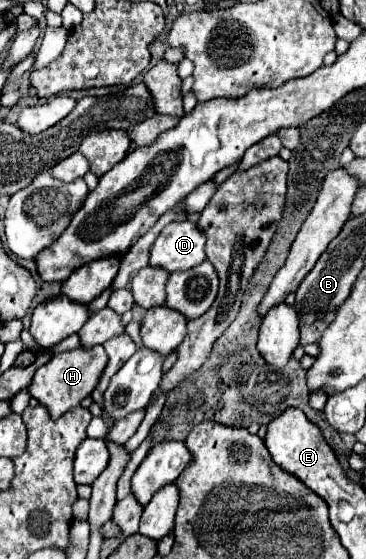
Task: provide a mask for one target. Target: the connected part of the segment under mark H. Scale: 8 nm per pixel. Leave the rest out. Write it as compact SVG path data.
M93 346L93 350L75 348L71 352L55 354L55 356L51 356L51 360L47 364L37 368L37 372L29 384L29 396L37 398L39 404L43 404L49 410L51 418L57 420L67 410L79 406L81 400L93 392L105 366L107 366L107 354L105 354L103 346Z

